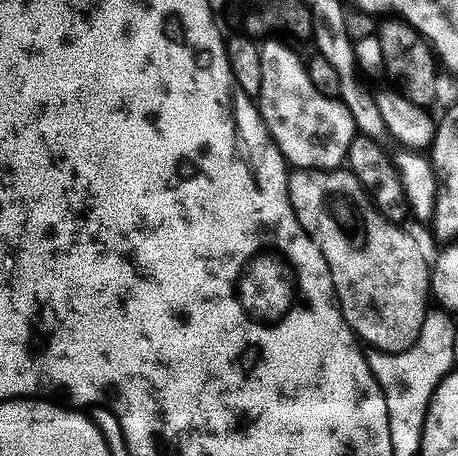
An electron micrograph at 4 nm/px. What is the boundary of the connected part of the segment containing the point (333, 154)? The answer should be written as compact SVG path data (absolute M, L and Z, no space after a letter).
M272 37L260 43L262 89L258 96L260 116L285 160L297 167L339 167L347 160L348 147L358 132L354 117L339 98L318 93L310 82L305 60L299 59L287 42Z

